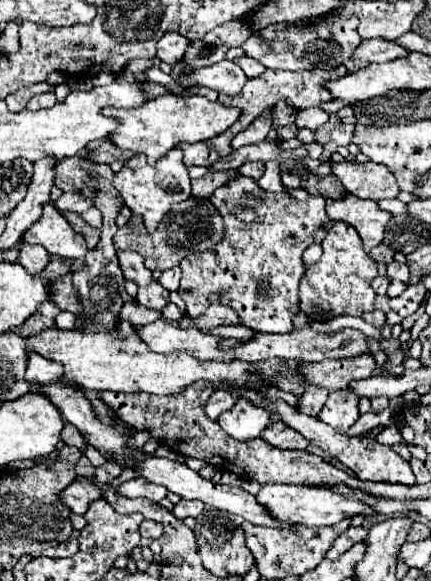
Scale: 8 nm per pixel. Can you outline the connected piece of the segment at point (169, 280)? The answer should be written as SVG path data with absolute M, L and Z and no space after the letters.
M177 265L177 267L173 267L173 269L163 271L159 283L161 283L167 291L177 291L177 287L179 287L179 279L181 279L181 269L179 269L179 265Z

